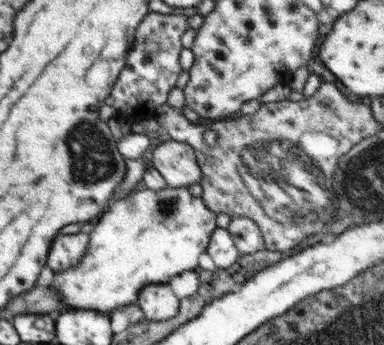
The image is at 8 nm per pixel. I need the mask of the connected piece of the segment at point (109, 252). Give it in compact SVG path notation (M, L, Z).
M189 186L176 187L176 188L164 188L158 191L151 189L144 189L141 191L133 191L124 199L111 200L110 204L104 209L97 217L96 223L94 223L94 229L89 233L89 244L86 248L85 254L82 256L82 261L76 266L70 267L69 270L62 271L60 273L54 272L54 277L49 284L49 287L54 289L54 292L58 292L61 295L61 301L66 307L84 307L84 309L94 309L100 313L110 314L118 307L126 307L127 305L137 305L137 299L142 288L147 287L152 283L166 283L174 277L182 274L186 271L198 271L199 260L198 257L207 250L209 241L213 231L217 228L216 216L217 214L210 211L209 207L206 207L204 202L204 196L195 197L188 190Z

